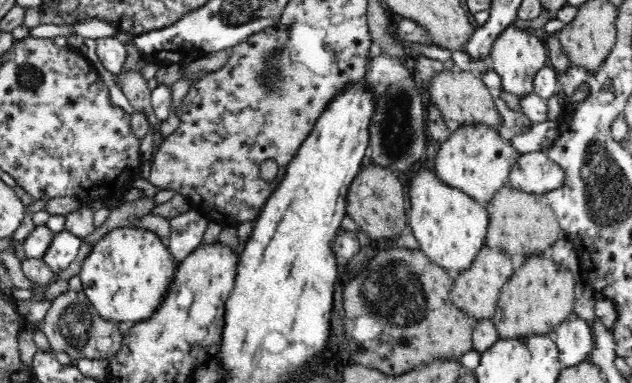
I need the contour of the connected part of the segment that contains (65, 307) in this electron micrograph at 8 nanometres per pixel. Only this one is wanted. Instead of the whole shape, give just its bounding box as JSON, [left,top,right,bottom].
[40,290,123,360]

